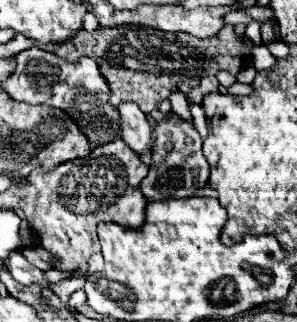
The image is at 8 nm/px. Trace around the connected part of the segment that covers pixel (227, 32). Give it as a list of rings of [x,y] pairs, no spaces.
[[[121,25],[113,29],[99,27],[93,33],[81,29],[71,41],[67,41],[67,45],[55,45],[51,51],[59,57],[95,57],[111,85],[111,103],[119,107],[121,101],[133,101],[149,115],[153,109],[159,109],[159,103],[167,101],[183,81],[217,75],[219,71],[237,75],[243,67],[247,67],[243,55],[249,57],[253,47],[253,41],[247,35],[237,35],[233,25],[223,25],[215,37],[207,39],[199,39],[189,33],[167,33],[147,27]]]

